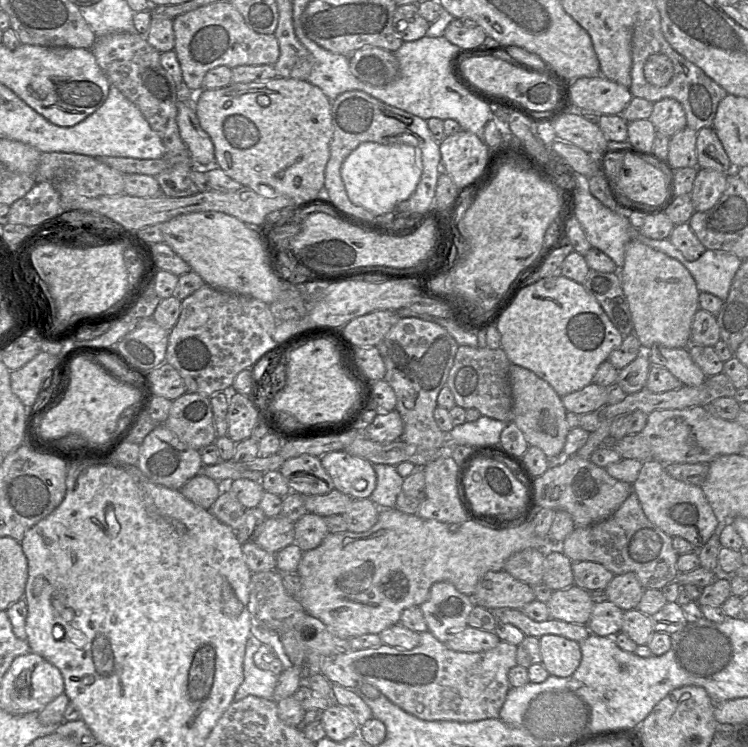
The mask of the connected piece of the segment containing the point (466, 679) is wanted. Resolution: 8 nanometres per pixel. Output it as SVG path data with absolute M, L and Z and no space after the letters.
M428 630L419 634L421 635L420 644L411 650L382 643L378 647L322 657L320 658L320 673L331 684L351 690L358 690L361 684L368 683L400 709L424 721L473 722L496 718L511 688L508 672L517 665L517 646L500 640L496 647L487 651L458 652L449 649Z

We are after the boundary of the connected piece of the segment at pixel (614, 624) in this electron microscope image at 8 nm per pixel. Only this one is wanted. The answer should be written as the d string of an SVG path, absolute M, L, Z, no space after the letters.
M610 601L595 603L587 627L590 633L615 639L622 628L624 611Z

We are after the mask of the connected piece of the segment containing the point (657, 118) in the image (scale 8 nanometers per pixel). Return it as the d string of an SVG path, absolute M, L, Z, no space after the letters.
M664 98L654 102L649 120L656 131L668 137L672 137L687 126L684 108L673 98Z

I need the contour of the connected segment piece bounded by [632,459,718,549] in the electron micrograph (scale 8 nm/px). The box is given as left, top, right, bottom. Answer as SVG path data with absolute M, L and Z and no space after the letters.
M647 459L643 461L639 475L632 484L632 487L633 492L639 499L643 512L652 523L658 526L670 537L679 536L686 539L695 549L704 545L718 527L718 520L712 507L708 503L701 486L688 484L673 478L667 473L665 464L656 459Z

